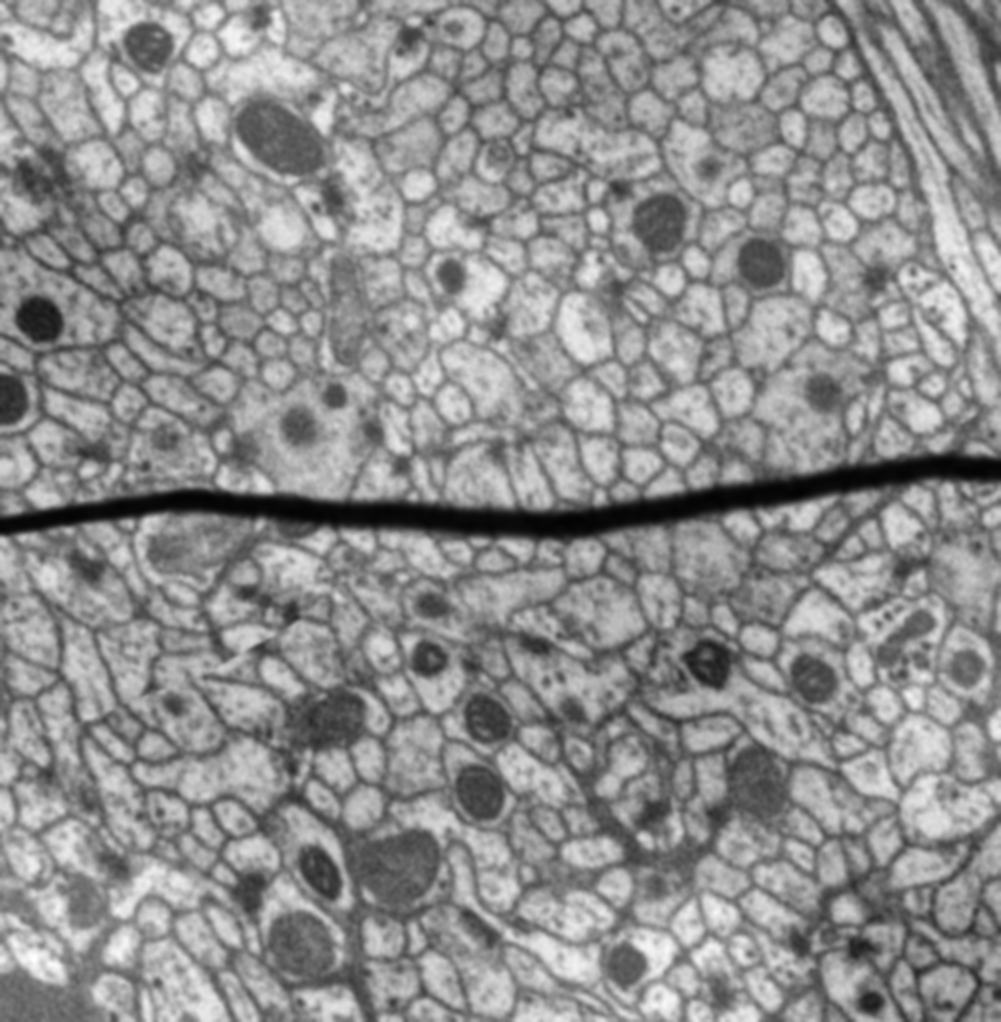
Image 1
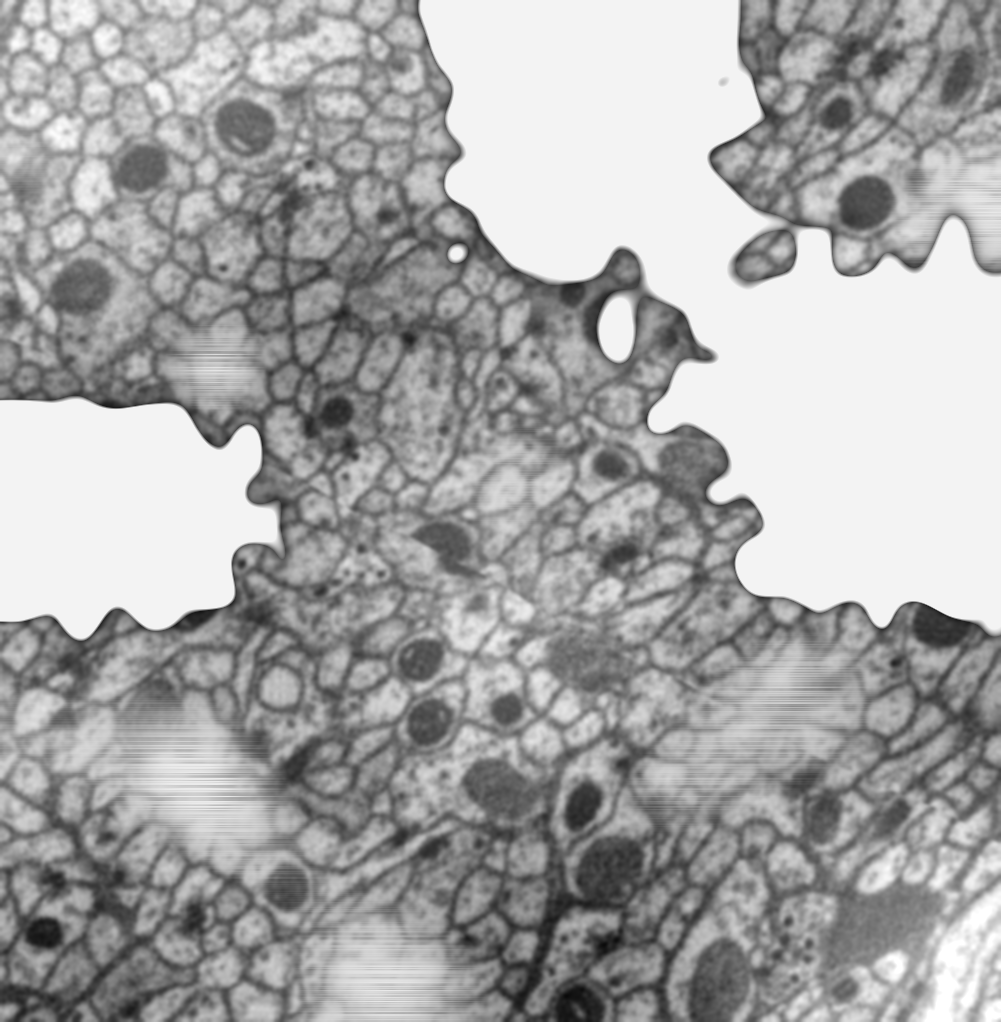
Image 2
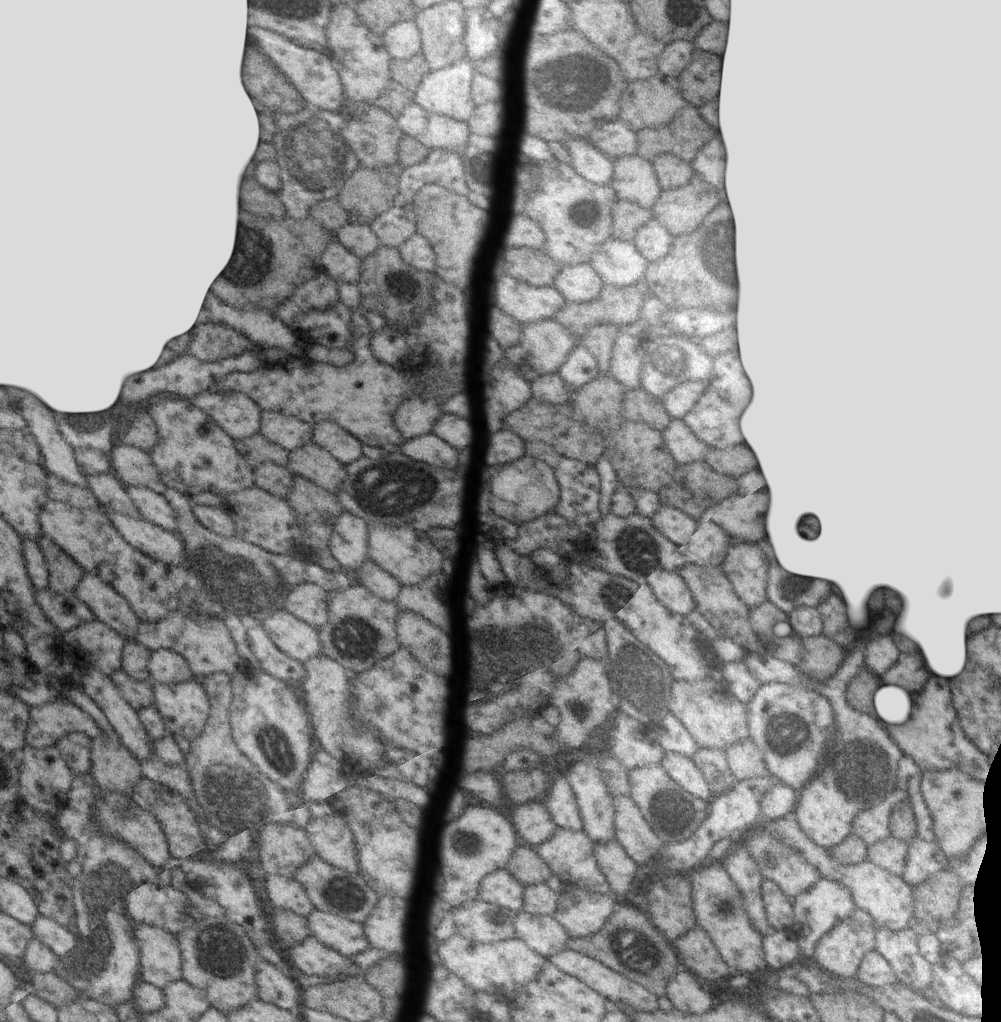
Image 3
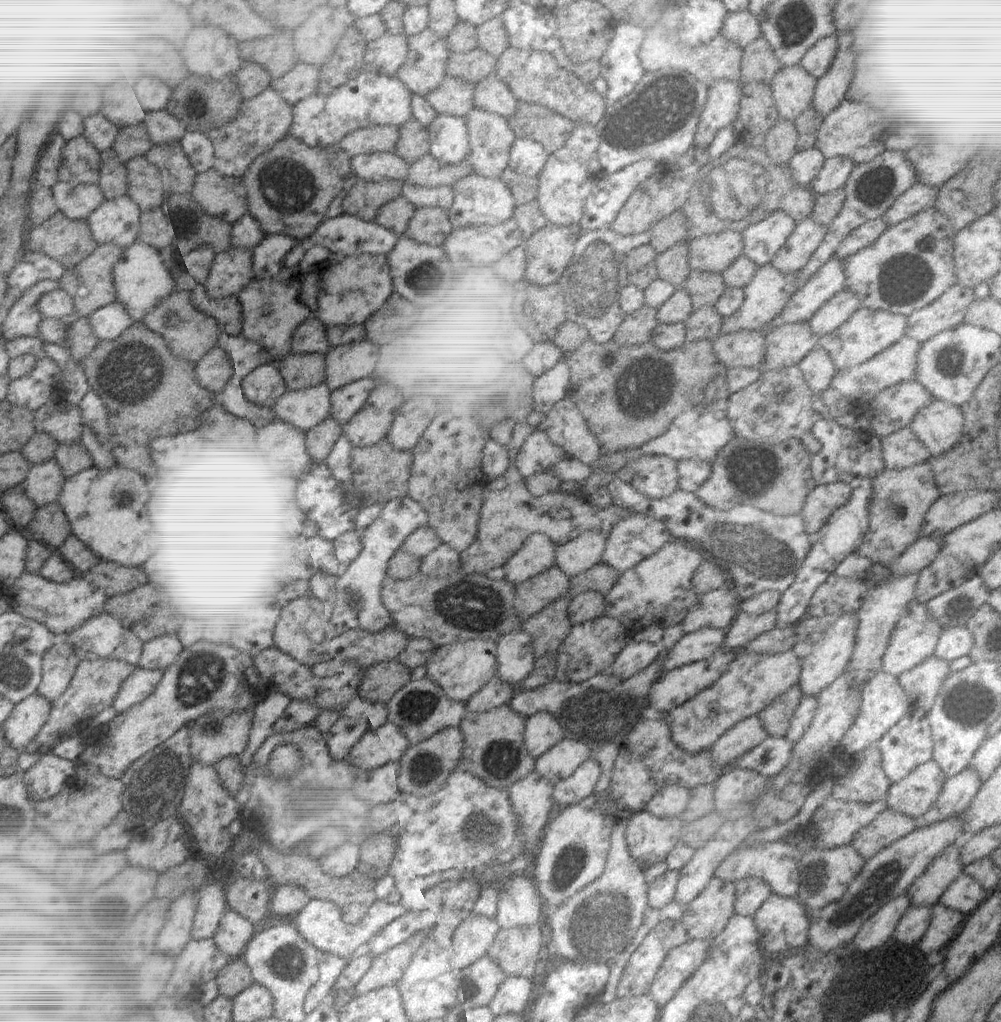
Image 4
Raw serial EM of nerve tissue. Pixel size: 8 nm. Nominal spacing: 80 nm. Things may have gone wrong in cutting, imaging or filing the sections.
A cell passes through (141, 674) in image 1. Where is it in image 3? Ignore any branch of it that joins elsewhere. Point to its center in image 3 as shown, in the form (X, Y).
(16, 488)

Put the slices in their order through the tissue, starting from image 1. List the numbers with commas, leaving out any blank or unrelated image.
1, 2, 4, 3

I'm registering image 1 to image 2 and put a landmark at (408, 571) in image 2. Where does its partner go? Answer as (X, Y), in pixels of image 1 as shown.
(495, 622)

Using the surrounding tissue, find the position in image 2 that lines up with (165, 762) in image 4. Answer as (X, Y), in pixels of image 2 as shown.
(158, 690)

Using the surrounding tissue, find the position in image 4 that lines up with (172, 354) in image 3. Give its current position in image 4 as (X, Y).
(693, 492)

